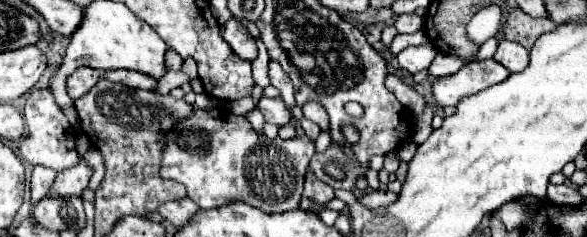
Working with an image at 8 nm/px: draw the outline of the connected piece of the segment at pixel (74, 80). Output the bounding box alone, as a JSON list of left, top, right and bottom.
[67,67,101,101]

